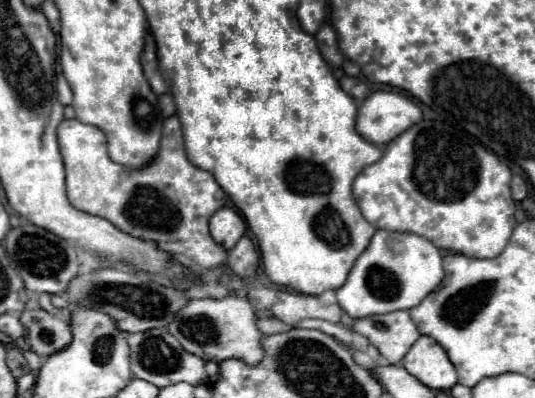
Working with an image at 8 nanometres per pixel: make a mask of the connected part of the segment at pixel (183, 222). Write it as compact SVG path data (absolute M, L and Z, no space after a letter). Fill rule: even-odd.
M177 115L165 119L159 157L141 171L113 163L107 155L105 133L95 125L63 119L57 127L57 137L67 173L67 193L75 209L99 215L133 237L155 239L159 249L195 261L203 269L215 269L225 263L227 251L209 235L209 219L225 205L227 195L215 185L211 173L189 163Z

